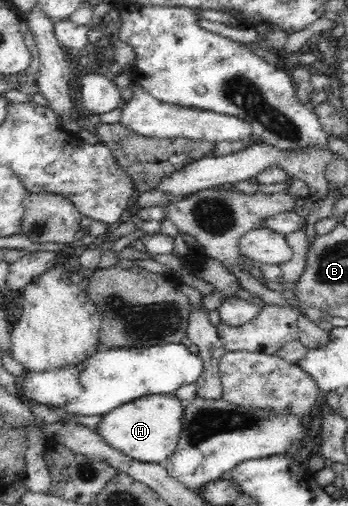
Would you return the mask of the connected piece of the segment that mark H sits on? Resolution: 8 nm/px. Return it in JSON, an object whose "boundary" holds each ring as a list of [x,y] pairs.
{"boundary":[[[175,392],[166,395],[144,395],[130,403],[116,407],[110,413],[103,414],[96,430],[110,447],[120,450],[120,453],[144,463],[163,464],[176,449],[183,426],[184,403],[175,396]]]}

